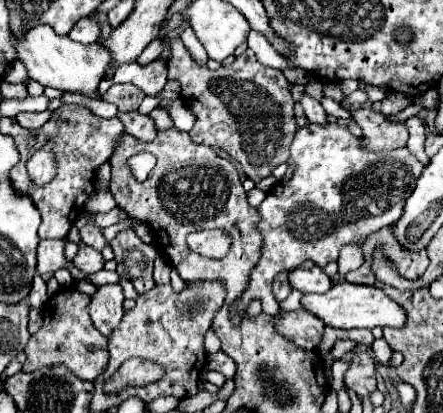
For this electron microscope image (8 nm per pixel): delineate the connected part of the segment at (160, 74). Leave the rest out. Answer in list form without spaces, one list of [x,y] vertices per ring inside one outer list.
[[[162,58],[146,64],[146,66],[140,66],[140,64],[124,64],[124,66],[118,66],[118,70],[114,74],[111,80],[103,79],[98,87],[98,92],[102,96],[107,90],[116,83],[132,82],[136,84],[146,96],[158,96],[164,86],[166,86],[166,62]]]

